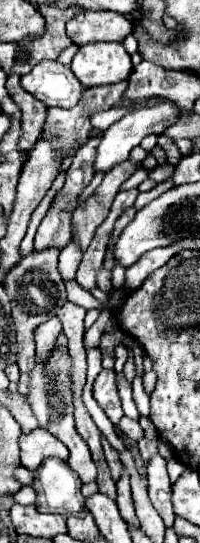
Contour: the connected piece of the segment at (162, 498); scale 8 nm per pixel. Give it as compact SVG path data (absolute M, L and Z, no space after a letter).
M154 454L148 462L148 494L150 502L162 516L166 526L174 522L174 508L172 508L172 484L166 472L166 460L160 454Z

